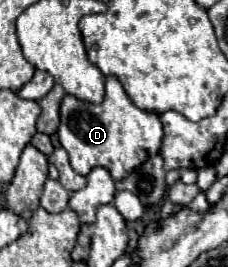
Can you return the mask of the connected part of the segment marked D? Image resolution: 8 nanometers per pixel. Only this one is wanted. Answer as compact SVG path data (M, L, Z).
M115 75L105 79L105 99L97 103L81 101L73 95L65 95L61 101L61 123L57 129L59 143L69 153L69 161L75 173L87 175L93 167L105 167L115 181L123 179L139 167L149 155L155 155L161 147L163 129L159 115L143 111L127 97Z

